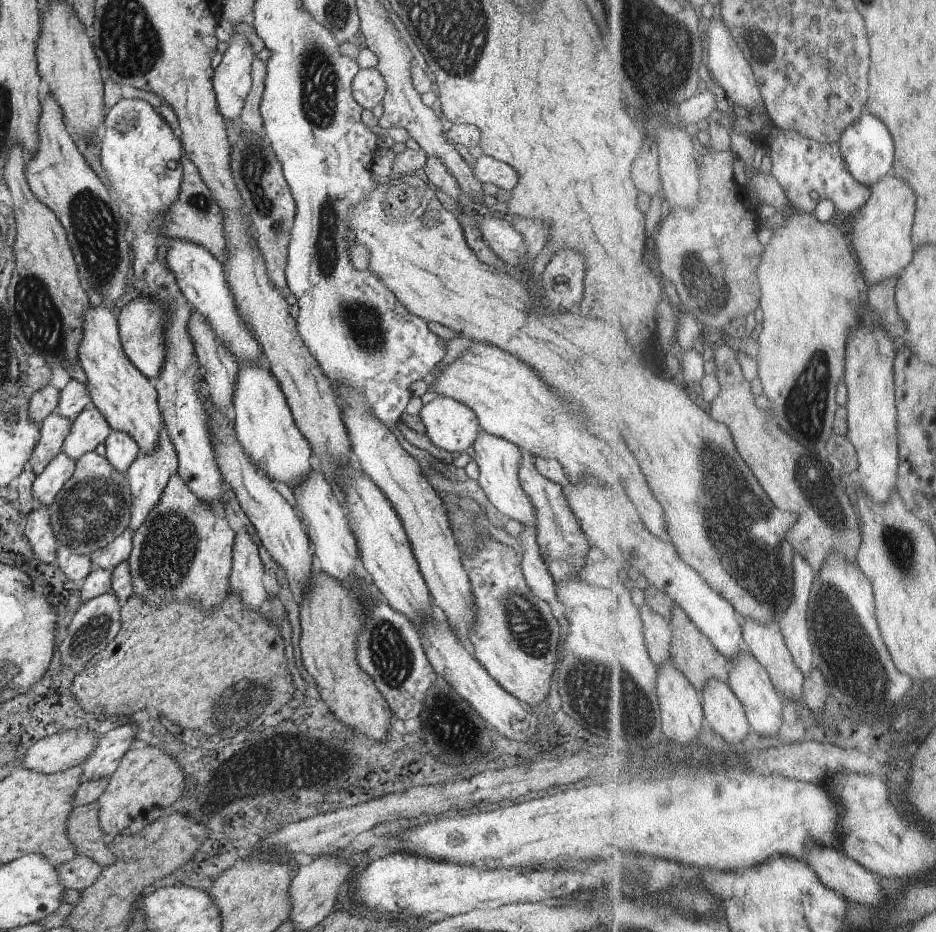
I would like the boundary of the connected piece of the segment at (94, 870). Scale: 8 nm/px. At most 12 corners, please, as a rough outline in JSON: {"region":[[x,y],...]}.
{"region":[[80,855],[56,867],[64,889],[92,886],[104,870]]}

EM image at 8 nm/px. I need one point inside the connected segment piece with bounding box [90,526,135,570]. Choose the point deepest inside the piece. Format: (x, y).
(118, 550)

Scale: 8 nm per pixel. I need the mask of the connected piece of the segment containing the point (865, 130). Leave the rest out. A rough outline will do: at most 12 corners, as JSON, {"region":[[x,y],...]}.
{"region":[[864,118],[838,143],[846,168],[864,184],[894,172],[888,124]]}

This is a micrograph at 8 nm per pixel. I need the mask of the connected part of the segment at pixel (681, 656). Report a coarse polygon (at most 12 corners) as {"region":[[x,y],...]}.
{"region":[[676,606],[672,654],[702,691],[729,682],[732,658]]}

